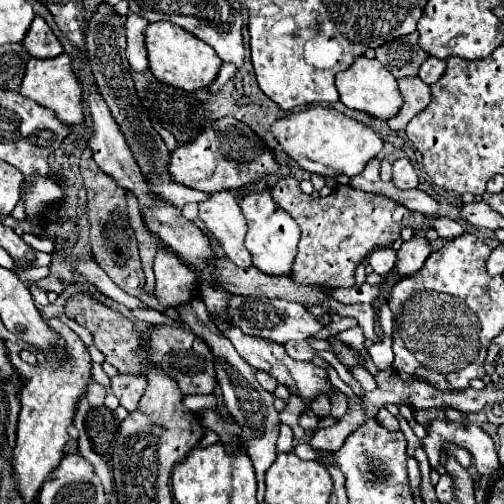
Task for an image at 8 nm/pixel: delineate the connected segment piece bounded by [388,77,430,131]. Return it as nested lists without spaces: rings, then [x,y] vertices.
[[[400,77],[398,79],[398,89],[404,99],[400,111],[388,119],[390,129],[402,131],[408,121],[430,103],[430,87],[420,81],[420,77]]]

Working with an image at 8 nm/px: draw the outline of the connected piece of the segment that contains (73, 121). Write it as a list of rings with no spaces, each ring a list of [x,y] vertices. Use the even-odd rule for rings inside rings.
[[[66,53],[54,57],[54,59],[30,59],[26,75],[20,85],[20,93],[32,101],[36,101],[40,107],[50,109],[58,113],[58,119],[66,125],[78,125],[84,121],[82,113],[82,87],[72,71],[70,57]]]

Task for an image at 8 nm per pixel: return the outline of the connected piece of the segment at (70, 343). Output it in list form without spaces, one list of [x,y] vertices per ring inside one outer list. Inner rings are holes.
[[[48,319],[48,325],[56,329],[66,339],[68,361],[58,363],[50,357],[38,357],[38,365],[28,365],[20,361],[18,351],[8,351],[10,363],[18,369],[20,375],[26,375],[26,385],[22,389],[22,411],[18,417],[16,431],[16,447],[12,451],[12,479],[24,503],[32,503],[42,487],[42,483],[50,477],[50,473],[58,467],[64,455],[64,445],[68,443],[68,427],[72,423],[76,403],[80,395],[86,391],[86,383],[90,379],[90,355],[82,339],[60,319]]]

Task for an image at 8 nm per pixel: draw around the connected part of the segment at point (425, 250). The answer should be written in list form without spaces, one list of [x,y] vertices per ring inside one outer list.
[[[416,235],[412,241],[402,243],[402,247],[398,249],[398,259],[396,259],[394,271],[400,277],[410,277],[410,275],[418,273],[418,269],[422,269],[428,255],[430,255],[430,243],[424,237]]]

